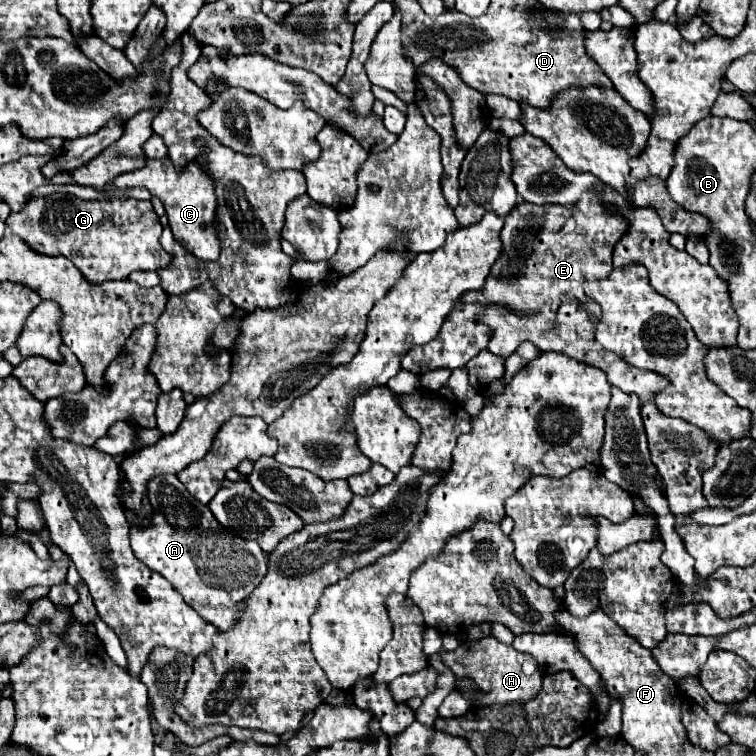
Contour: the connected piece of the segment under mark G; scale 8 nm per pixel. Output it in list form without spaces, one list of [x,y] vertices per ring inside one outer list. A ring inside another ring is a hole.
[[[55,192],[31,198],[25,210],[11,212],[7,228],[39,254],[61,254],[69,258],[81,274],[95,284],[125,280],[135,270],[159,270],[171,262],[159,244],[159,216],[149,200],[125,196],[113,200],[81,200],[75,194]]]

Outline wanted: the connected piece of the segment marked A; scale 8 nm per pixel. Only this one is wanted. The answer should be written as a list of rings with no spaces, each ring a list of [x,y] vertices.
[[[173,474],[157,476],[149,482],[149,502],[153,506],[153,518],[147,528],[141,528],[137,518],[133,518],[131,512],[127,514],[127,520],[131,524],[131,548],[133,548],[135,556],[141,562],[145,562],[149,568],[159,572],[163,578],[167,578],[173,584],[173,588],[183,596],[183,600],[191,608],[195,608],[201,618],[205,618],[205,622],[213,624],[219,630],[229,630],[235,624],[235,620],[241,616],[239,600],[243,600],[247,594],[251,594],[253,588],[259,586],[261,578],[267,572],[263,550],[253,540],[243,540],[237,534],[229,534],[213,518],[211,510],[207,506],[203,506],[201,502],[197,502],[185,490],[185,486],[179,482],[179,478]]]

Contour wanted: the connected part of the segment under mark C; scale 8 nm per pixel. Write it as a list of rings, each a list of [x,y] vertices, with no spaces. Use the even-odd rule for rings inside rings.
[[[149,158],[141,170],[121,174],[121,178],[117,178],[117,182],[113,182],[113,186],[105,186],[105,190],[99,190],[99,192],[109,192],[113,188],[133,188],[133,186],[147,188],[153,196],[161,198],[161,202],[167,210],[169,226],[173,230],[175,240],[189,254],[197,256],[199,260],[217,260],[219,258],[221,244],[219,244],[219,236],[215,230],[215,208],[217,208],[215,186],[213,186],[213,180],[209,178],[209,172],[199,162],[191,162],[191,164],[183,166],[181,170],[177,170],[169,162],[169,158],[161,158],[161,160]]]

